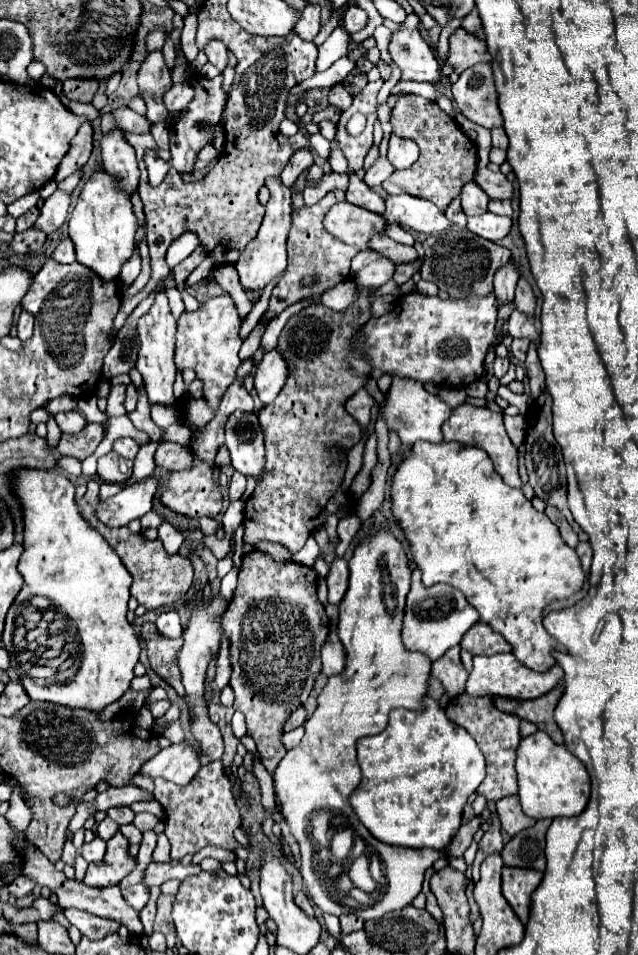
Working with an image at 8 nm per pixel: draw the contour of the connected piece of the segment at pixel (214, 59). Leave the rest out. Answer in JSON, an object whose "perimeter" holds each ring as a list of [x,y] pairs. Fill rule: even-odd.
{"perimeter":[[[211,40],[211,42],[203,48],[203,52],[207,54],[209,62],[211,62],[213,66],[217,66],[219,70],[223,70],[223,68],[227,66],[227,48],[225,48],[225,44],[221,44],[221,40]]]}

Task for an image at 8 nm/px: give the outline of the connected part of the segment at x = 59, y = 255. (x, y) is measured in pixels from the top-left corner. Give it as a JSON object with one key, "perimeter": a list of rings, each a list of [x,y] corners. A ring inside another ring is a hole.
{"perimeter":[[[65,238],[51,254],[51,258],[59,264],[73,264],[75,262],[75,248],[73,248],[73,242],[69,238]]]}

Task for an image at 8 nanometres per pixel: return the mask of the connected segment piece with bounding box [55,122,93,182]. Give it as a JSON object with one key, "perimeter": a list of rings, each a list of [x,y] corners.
{"perimeter":[[[83,122],[79,132],[75,134],[75,138],[71,140],[71,148],[65,154],[65,158],[59,164],[59,170],[55,174],[55,180],[61,182],[65,180],[69,174],[73,174],[75,170],[79,170],[91,156],[93,150],[93,128],[89,122]]]}

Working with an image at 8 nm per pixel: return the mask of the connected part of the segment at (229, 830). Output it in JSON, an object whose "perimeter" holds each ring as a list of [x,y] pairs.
{"perimeter":[[[223,764],[203,766],[197,778],[187,786],[175,786],[161,778],[155,780],[155,800],[163,804],[167,812],[165,834],[171,842],[171,858],[179,860],[185,854],[197,854],[201,848],[213,844],[227,850],[239,848],[233,832],[239,826],[239,808],[231,794],[231,782],[223,774]]]}

